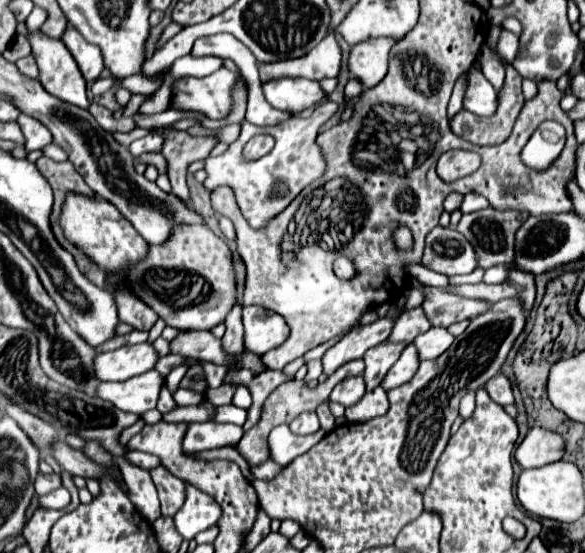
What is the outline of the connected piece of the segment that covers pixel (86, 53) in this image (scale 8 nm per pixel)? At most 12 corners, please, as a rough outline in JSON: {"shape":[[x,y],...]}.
{"shape":[[71,24],[61,40],[87,82],[103,72],[99,48],[85,42]]}

